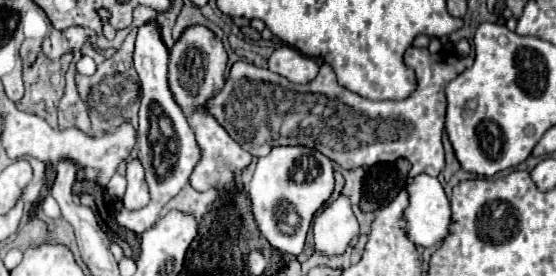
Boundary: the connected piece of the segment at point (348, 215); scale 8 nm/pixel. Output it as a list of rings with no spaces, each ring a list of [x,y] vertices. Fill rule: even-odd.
[[[340,196],[328,204],[314,220],[314,250],[328,258],[342,256],[352,238],[358,236],[358,222],[352,214],[350,200]]]

